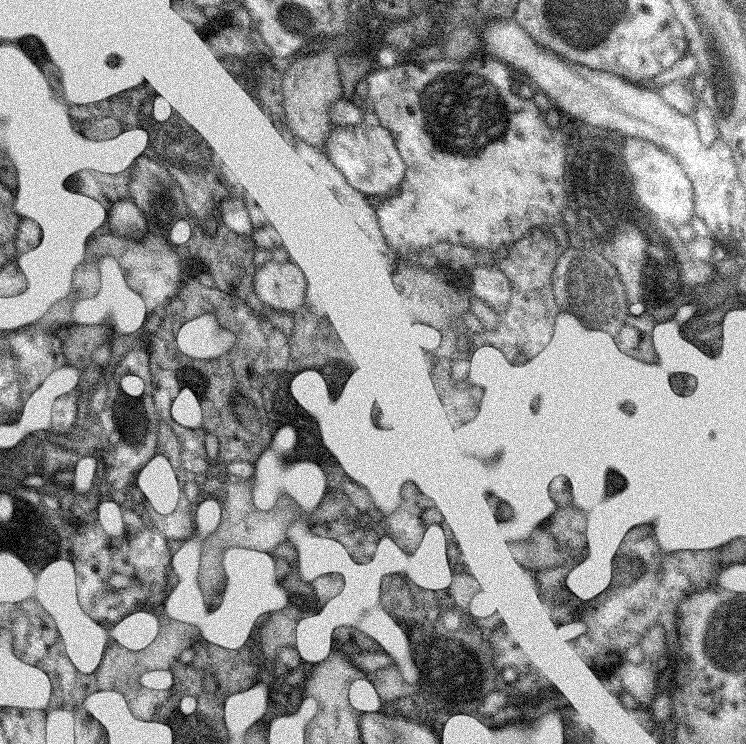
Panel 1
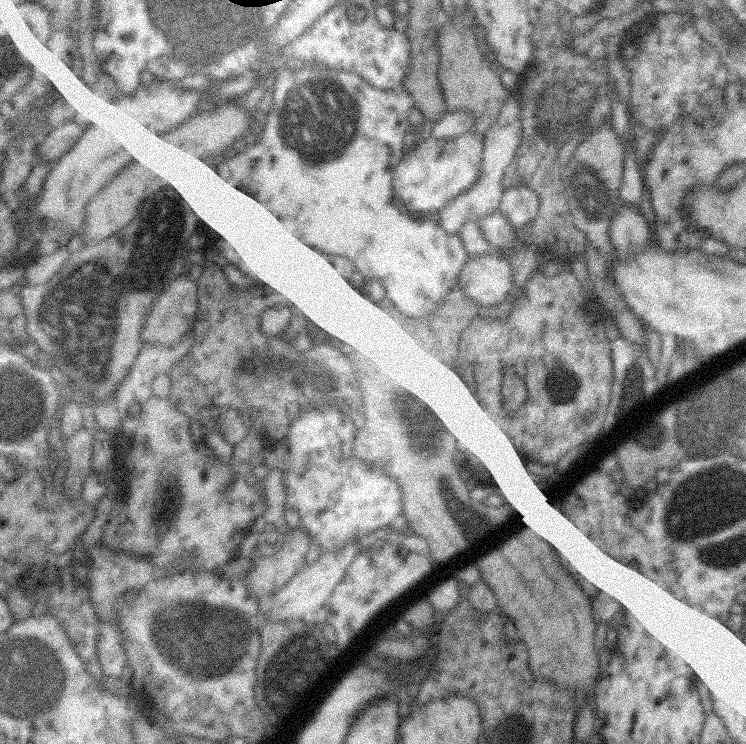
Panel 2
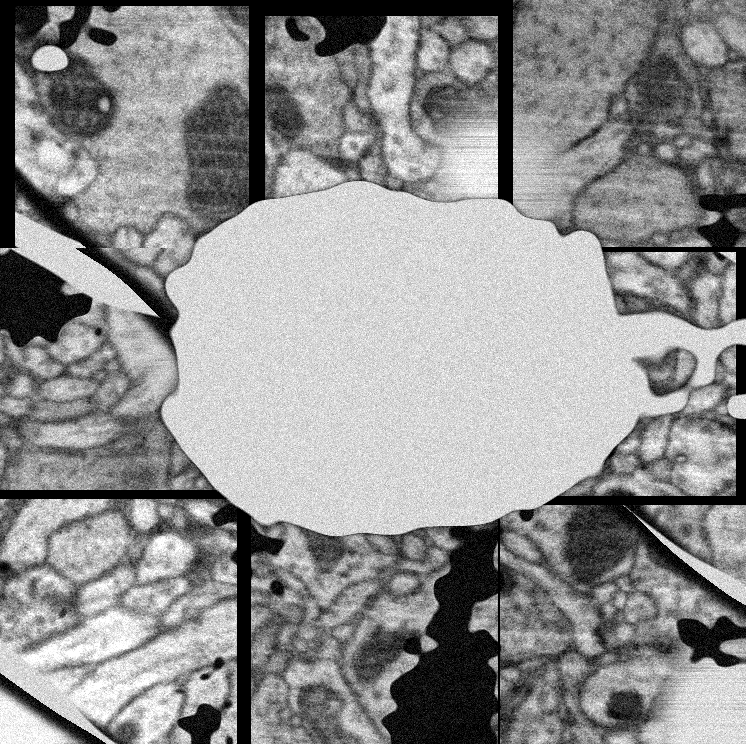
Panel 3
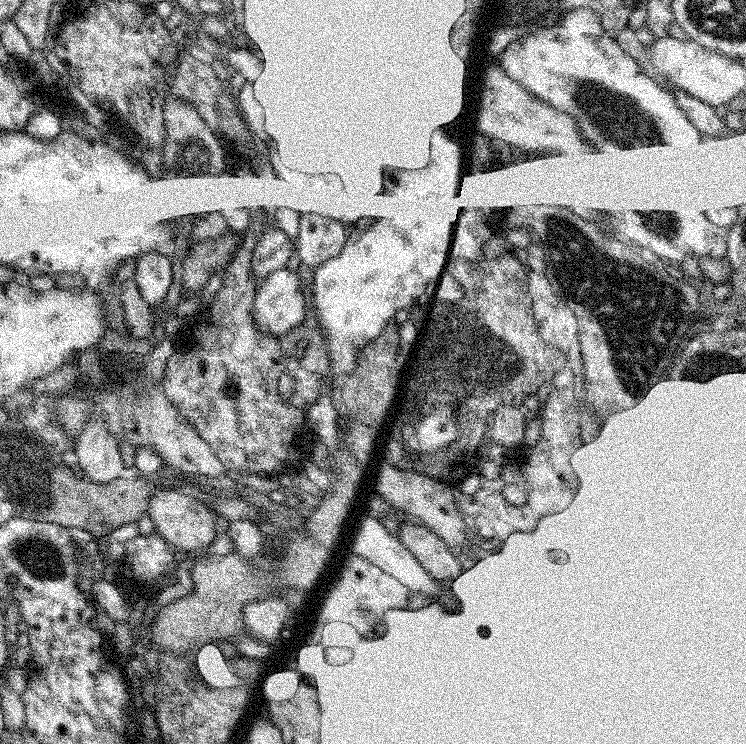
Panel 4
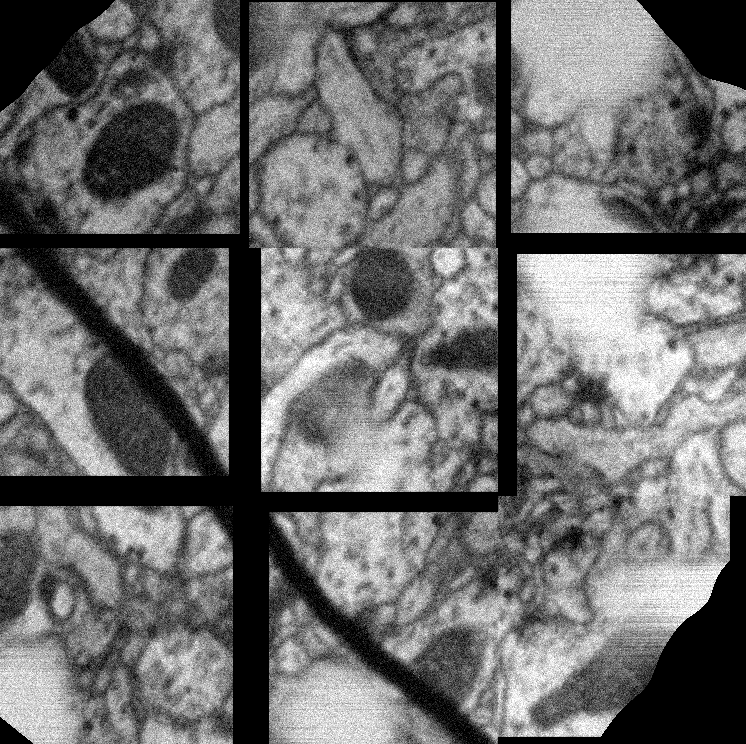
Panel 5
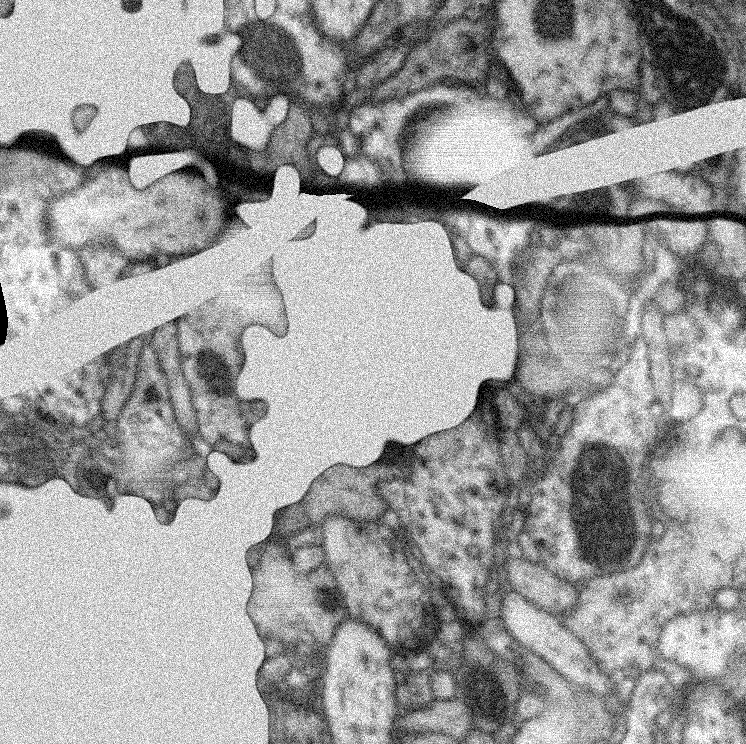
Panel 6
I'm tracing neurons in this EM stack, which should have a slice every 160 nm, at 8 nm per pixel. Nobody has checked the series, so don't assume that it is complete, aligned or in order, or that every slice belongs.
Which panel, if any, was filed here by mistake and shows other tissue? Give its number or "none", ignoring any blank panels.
3

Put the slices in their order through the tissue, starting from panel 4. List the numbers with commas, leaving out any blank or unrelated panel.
4, 2, 1, 6, 5

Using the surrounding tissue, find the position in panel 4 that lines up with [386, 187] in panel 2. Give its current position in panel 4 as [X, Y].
[393, 185]

